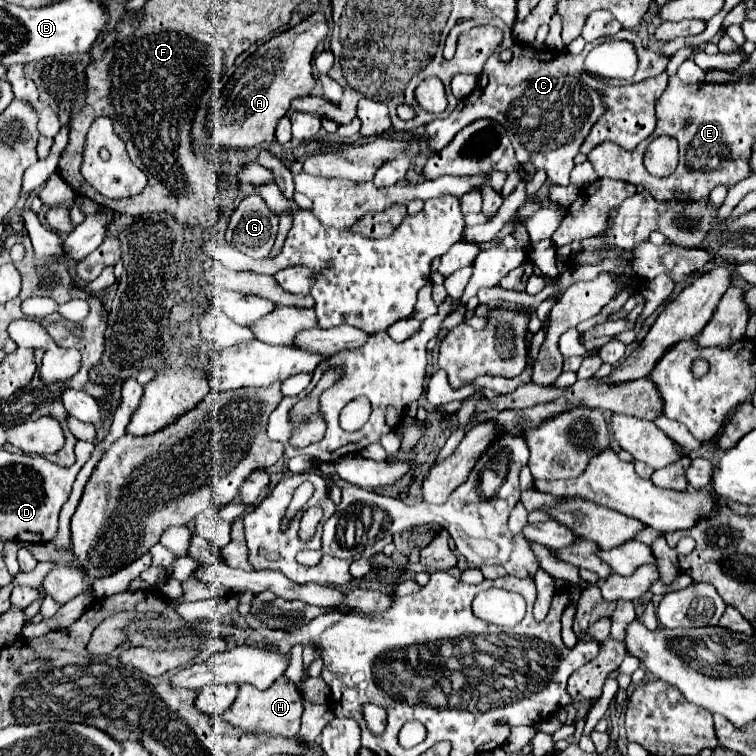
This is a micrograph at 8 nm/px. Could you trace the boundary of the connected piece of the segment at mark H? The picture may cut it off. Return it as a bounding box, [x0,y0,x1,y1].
[221,676,301,736]

